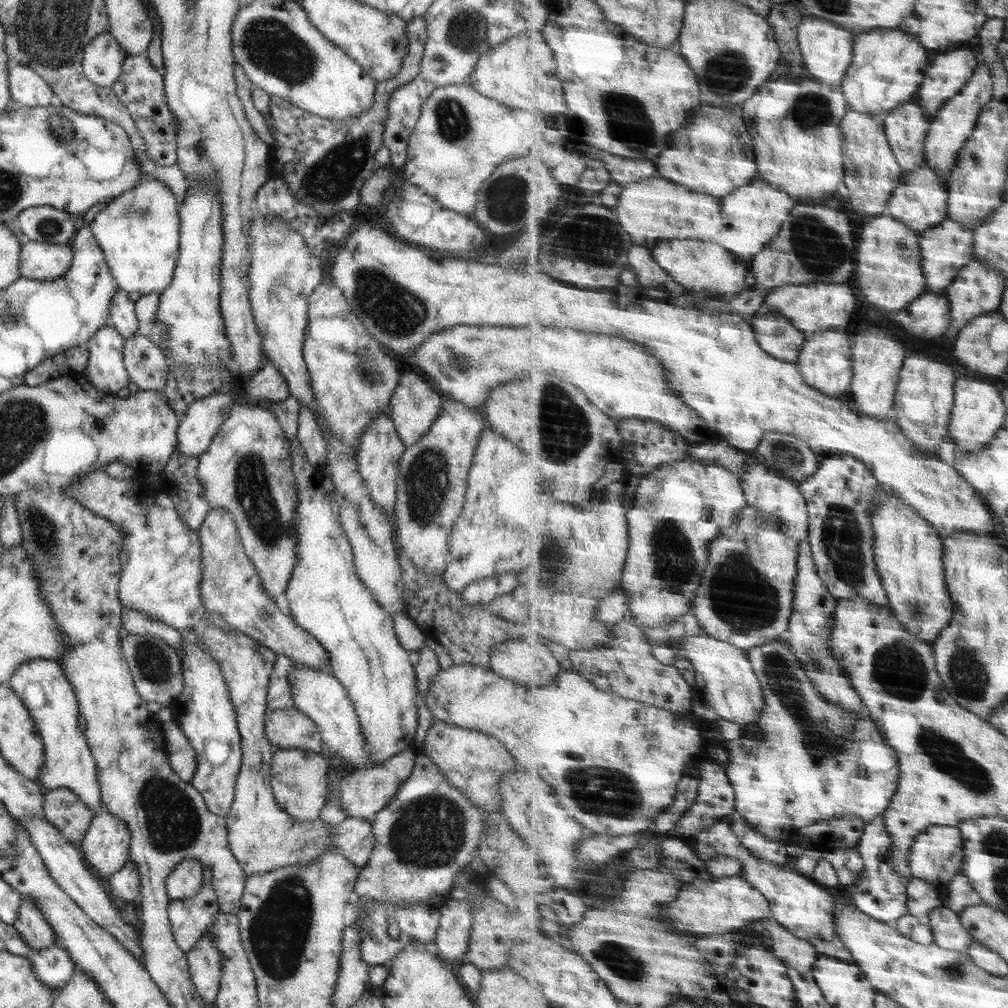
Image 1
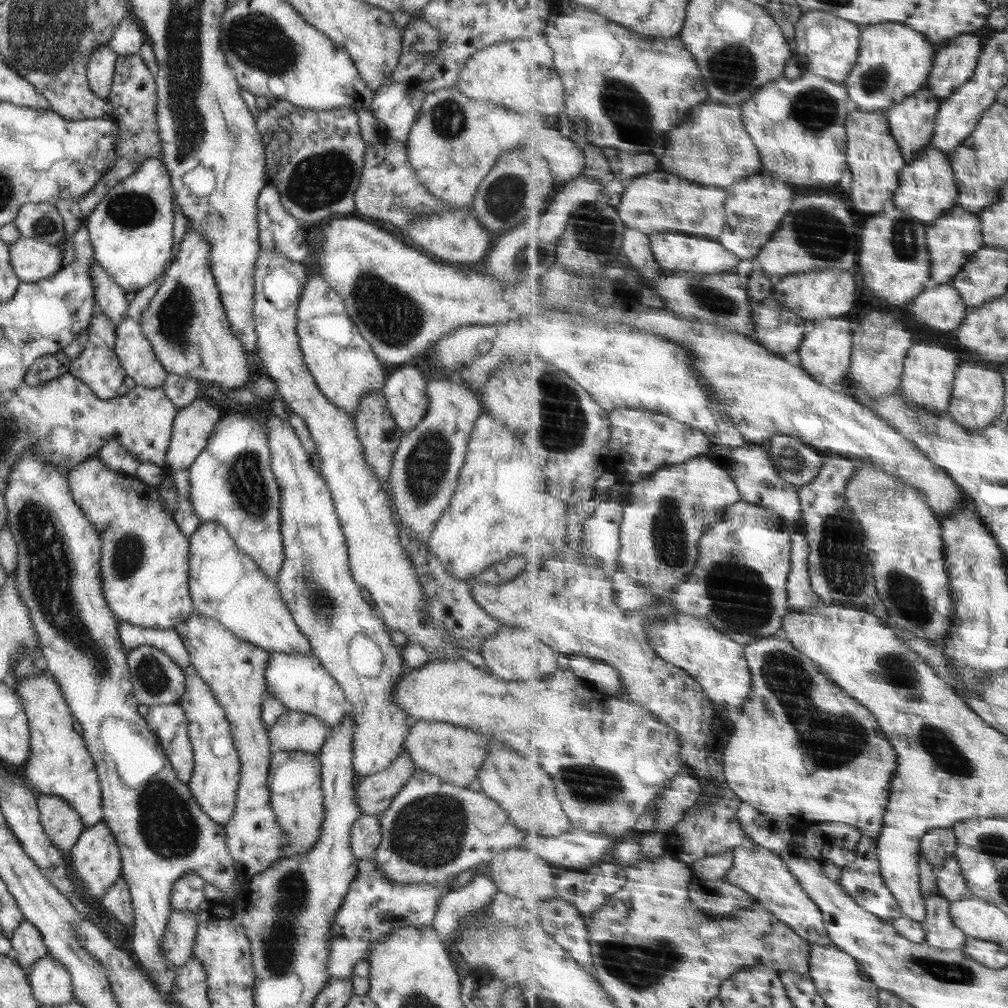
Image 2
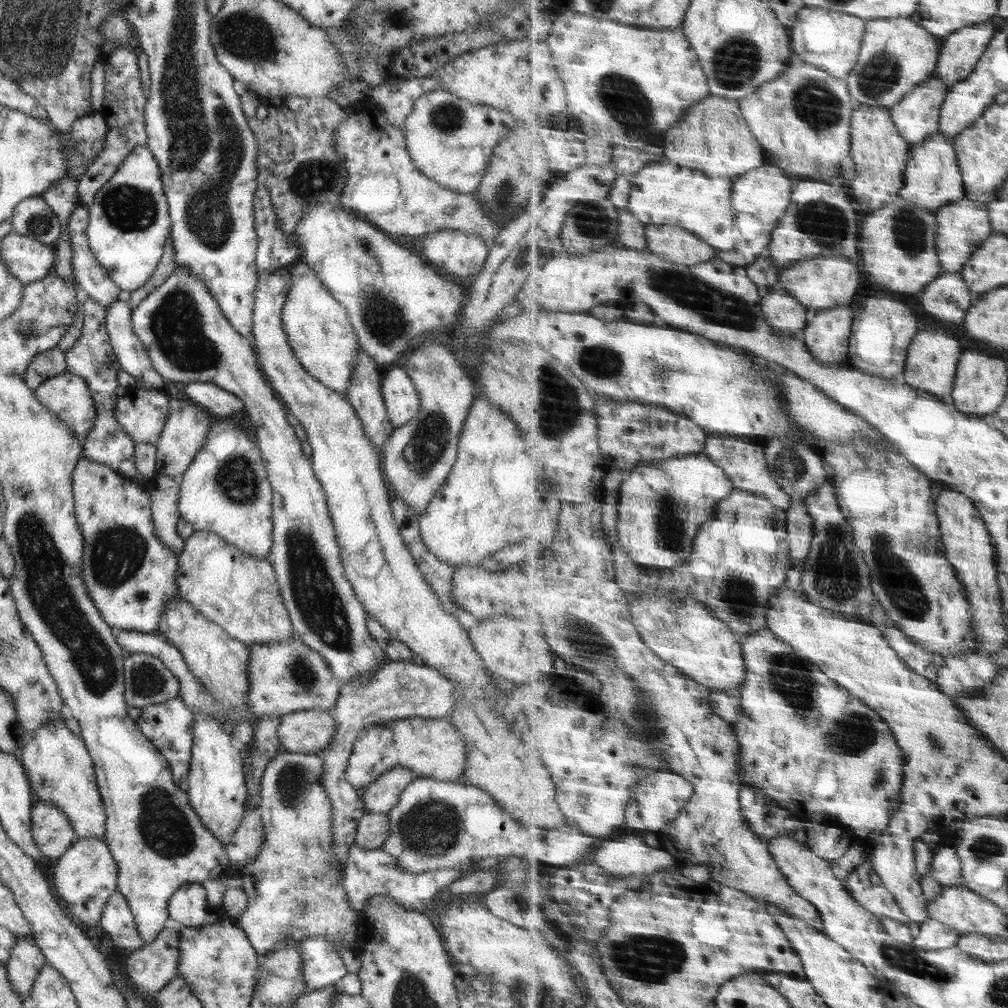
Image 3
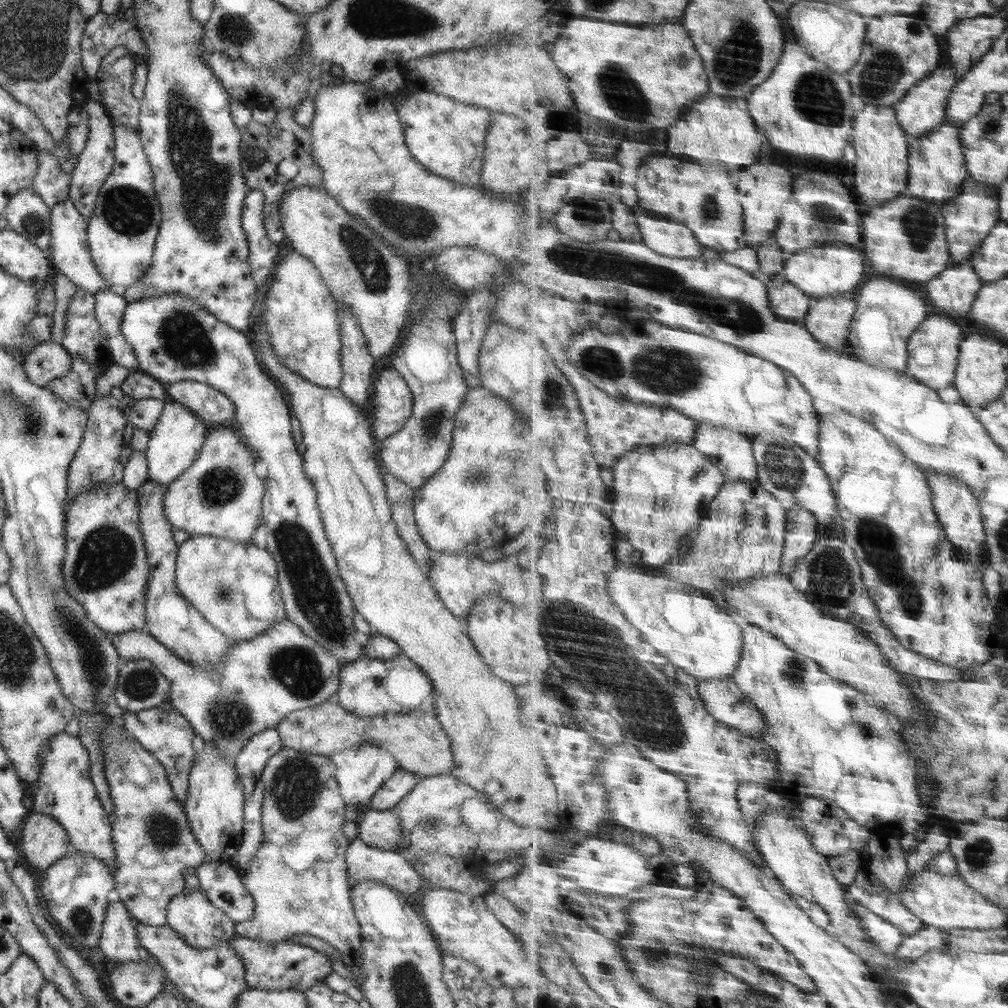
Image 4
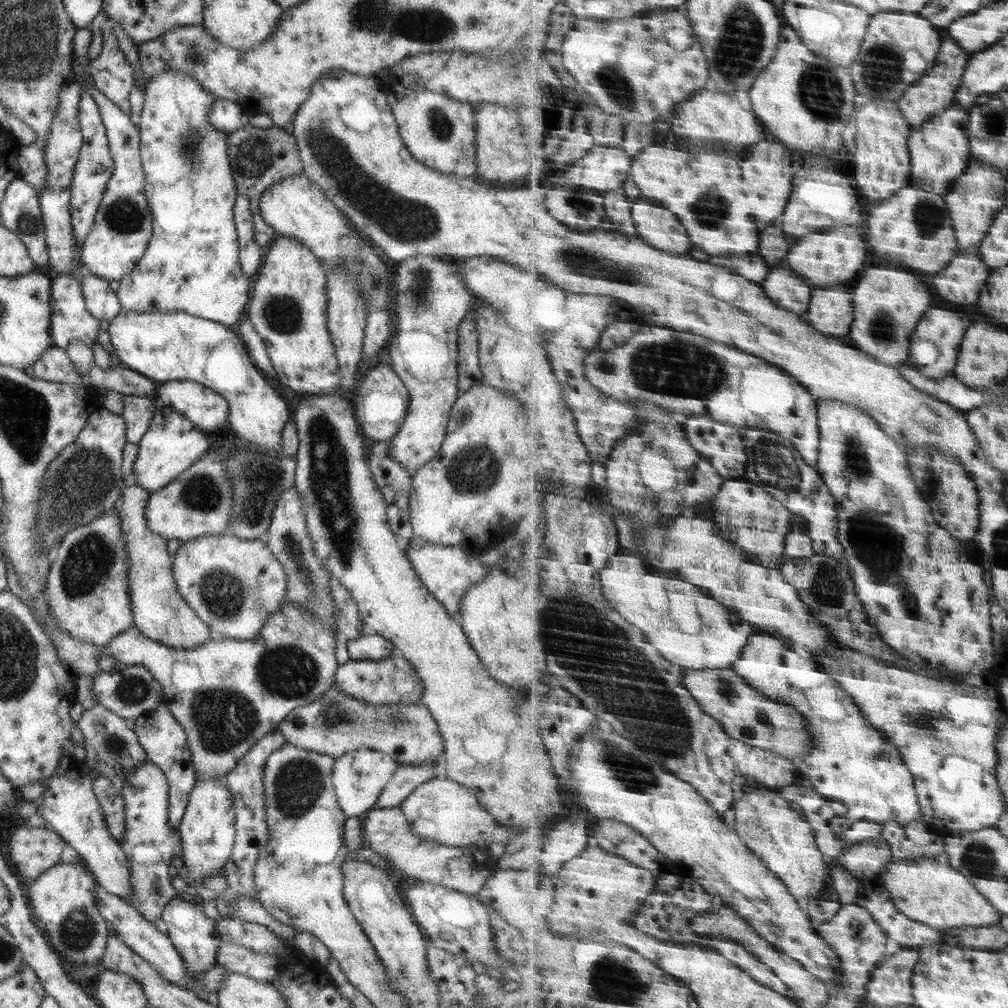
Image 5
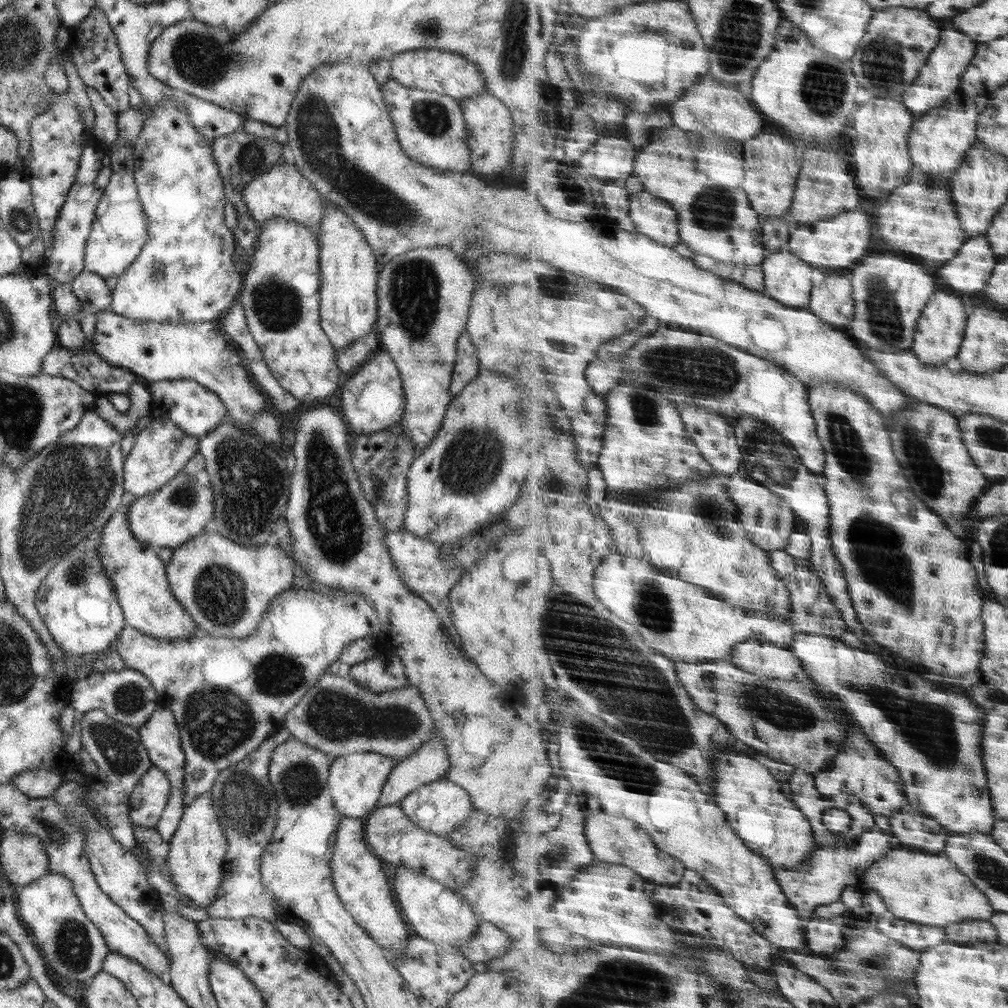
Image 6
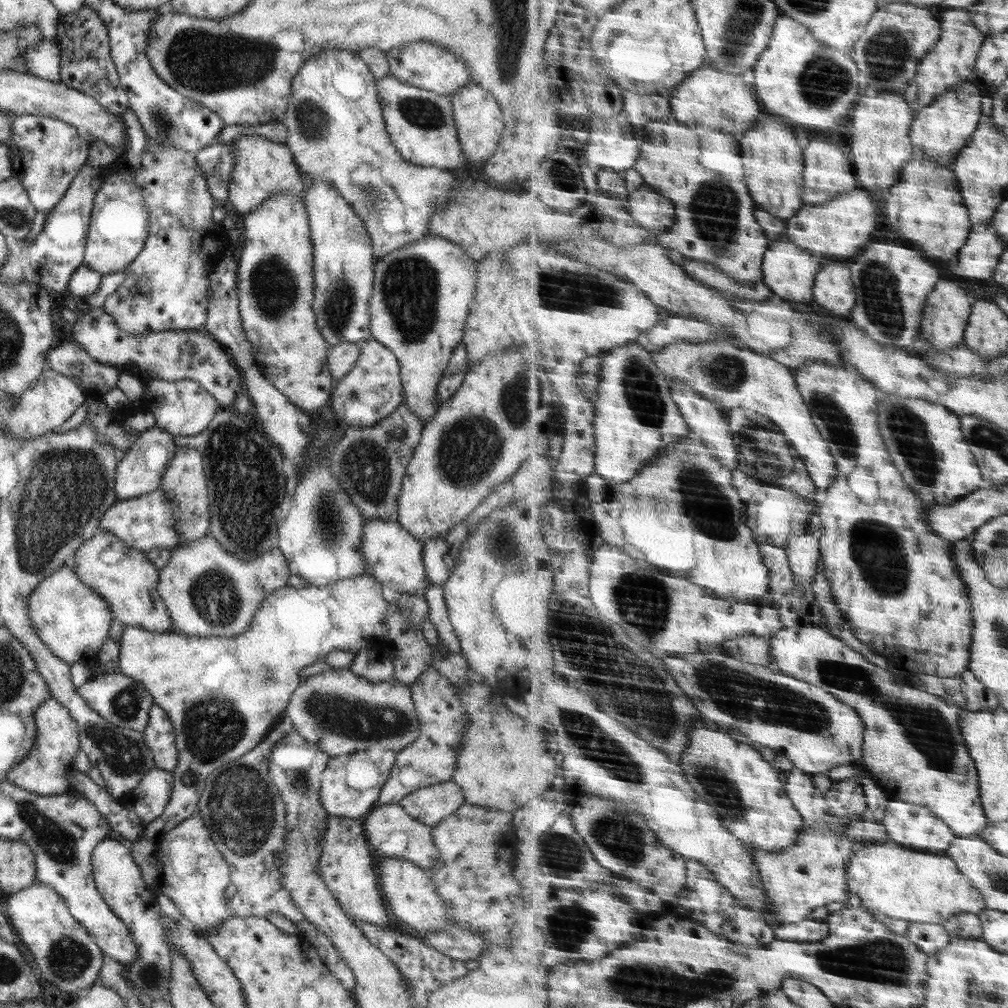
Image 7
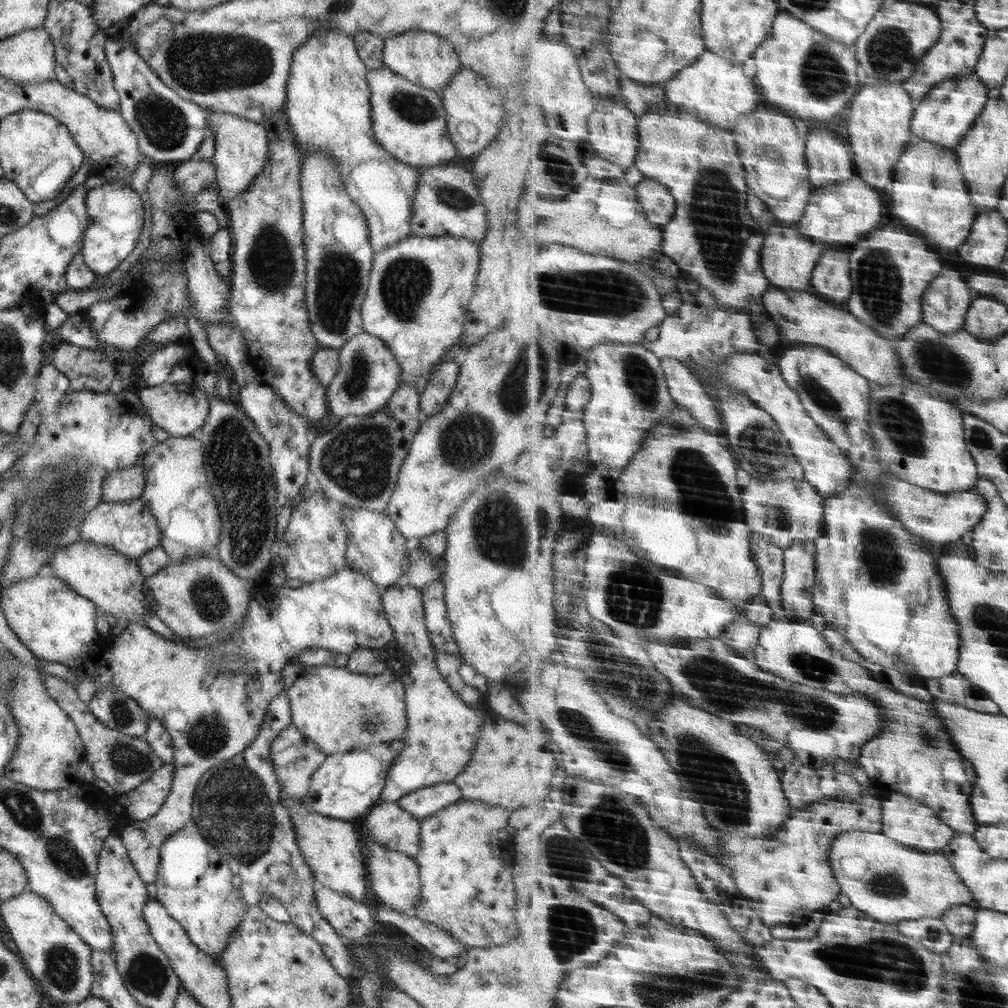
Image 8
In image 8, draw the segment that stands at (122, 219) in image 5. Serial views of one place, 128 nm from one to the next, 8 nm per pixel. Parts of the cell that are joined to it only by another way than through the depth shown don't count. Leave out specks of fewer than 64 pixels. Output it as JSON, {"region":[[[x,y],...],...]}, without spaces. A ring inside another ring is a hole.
{"region":[[[103,182],[86,190],[86,223],[82,234],[80,253],[85,266],[95,275],[107,275],[133,250],[143,226],[144,210],[141,198],[129,183]]]}

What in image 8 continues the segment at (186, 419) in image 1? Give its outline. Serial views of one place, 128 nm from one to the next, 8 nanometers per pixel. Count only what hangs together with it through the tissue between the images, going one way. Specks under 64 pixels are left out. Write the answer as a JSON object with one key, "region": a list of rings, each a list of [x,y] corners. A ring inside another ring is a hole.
{"region":[[[127,466],[121,470],[111,470],[103,480],[102,502],[123,502],[138,498],[145,486],[144,468]]]}

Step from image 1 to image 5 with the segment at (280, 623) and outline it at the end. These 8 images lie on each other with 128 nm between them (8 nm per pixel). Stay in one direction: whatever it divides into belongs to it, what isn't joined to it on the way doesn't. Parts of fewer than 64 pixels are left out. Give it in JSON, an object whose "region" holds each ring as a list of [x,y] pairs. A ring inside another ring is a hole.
{"region":[[[228,533],[201,535],[183,541],[172,556],[177,592],[216,637],[242,641],[253,638],[265,617],[284,599],[286,580],[281,563],[258,539],[239,539]]]}

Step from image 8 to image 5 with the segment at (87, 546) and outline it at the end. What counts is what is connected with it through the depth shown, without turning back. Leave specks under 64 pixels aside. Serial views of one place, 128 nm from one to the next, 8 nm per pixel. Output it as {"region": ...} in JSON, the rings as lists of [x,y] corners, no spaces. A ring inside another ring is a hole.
{"region":[[[126,484],[122,488],[117,505],[120,531],[129,555],[126,585],[131,605],[132,626],[155,642],[189,650],[215,635],[177,592],[171,572],[173,556],[167,553],[166,541],[147,528],[143,504],[151,493],[135,484]]]}

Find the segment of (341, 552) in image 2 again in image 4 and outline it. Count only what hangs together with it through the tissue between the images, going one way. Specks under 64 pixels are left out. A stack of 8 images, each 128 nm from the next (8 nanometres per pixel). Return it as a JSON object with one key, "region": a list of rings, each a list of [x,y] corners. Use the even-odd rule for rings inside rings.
{"region":[[[176,292],[128,303],[121,317],[120,331],[125,342],[133,349],[141,373],[164,385],[179,381],[201,382],[218,390],[233,403],[235,422],[239,425],[235,426],[235,430],[245,440],[244,446],[265,464],[267,471],[264,479],[266,490],[261,503],[262,524],[266,530],[264,550],[276,564],[278,589],[286,618],[297,625],[311,641],[332,654],[340,666],[363,657],[362,646],[366,636],[354,627],[354,608],[338,575],[329,541],[322,531],[315,491],[303,472],[303,458],[297,454],[291,438],[290,410],[283,401],[281,390],[275,387],[260,364],[250,335],[219,322],[198,302]],[[361,742],[341,755],[334,755],[331,760],[335,763],[335,777],[338,794],[342,802],[350,808],[364,810],[368,808],[373,793],[387,780],[398,768],[395,759],[382,748],[368,742]]]}

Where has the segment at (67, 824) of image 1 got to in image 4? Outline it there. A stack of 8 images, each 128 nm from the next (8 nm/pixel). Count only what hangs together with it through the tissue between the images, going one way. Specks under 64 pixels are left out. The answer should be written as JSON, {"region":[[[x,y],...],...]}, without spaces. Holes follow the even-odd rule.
{"region":[[[29,812],[19,830],[19,850],[25,862],[44,871],[49,865],[73,851],[67,833],[54,818],[40,812]]]}

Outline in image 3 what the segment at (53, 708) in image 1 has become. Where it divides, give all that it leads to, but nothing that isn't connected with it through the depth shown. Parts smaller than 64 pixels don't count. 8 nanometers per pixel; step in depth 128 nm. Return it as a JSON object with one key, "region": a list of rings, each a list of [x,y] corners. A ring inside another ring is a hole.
{"region":[[[65,711],[27,733],[17,759],[24,768],[29,786],[38,800],[50,802],[66,817],[77,838],[104,838],[102,800],[94,777],[94,766],[81,738],[64,725]]]}

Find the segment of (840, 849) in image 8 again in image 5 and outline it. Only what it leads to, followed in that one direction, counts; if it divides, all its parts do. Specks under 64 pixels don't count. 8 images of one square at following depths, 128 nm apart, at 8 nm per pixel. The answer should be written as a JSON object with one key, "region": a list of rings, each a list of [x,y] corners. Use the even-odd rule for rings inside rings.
{"region":[[[943,858],[910,861],[893,860],[877,878],[890,894],[891,902],[909,918],[944,931],[961,926],[1000,924],[1004,915],[960,870]]]}

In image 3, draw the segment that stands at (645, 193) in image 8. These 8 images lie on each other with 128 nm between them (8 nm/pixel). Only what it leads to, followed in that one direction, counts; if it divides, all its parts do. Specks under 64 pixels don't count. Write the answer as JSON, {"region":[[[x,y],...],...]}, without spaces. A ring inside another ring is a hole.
{"region":[[[646,226],[647,250],[676,263],[696,265],[717,256],[717,248],[682,226]]]}

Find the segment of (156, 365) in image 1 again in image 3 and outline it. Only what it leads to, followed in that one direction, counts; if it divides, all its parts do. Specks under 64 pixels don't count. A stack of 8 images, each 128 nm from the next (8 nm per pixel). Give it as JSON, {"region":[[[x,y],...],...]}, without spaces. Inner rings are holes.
{"region":[[[115,299],[106,306],[104,327],[120,369],[135,381],[161,390],[165,382],[161,375],[153,370],[144,346],[131,330],[130,309],[125,302]]]}

